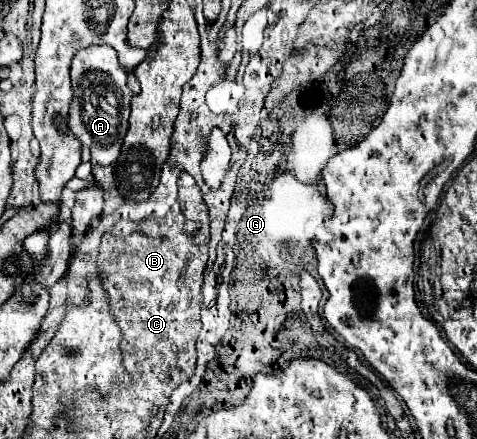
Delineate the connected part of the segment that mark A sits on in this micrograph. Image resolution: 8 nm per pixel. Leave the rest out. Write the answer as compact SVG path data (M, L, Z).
M92 46L74 56L70 70L74 100L70 104L68 126L80 144L90 148L92 164L108 166L114 164L120 156L120 148L128 132L132 100L132 92L126 88L128 74L130 70L118 62L118 54L110 46Z

